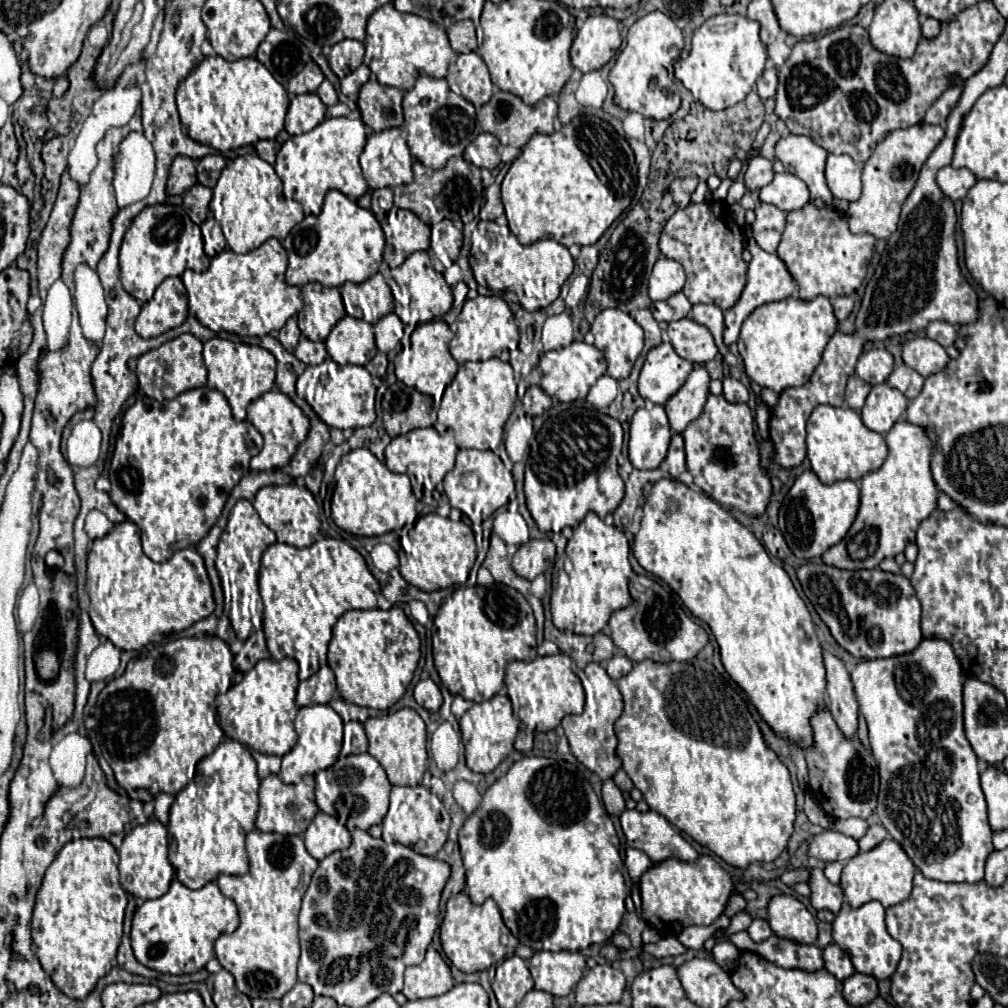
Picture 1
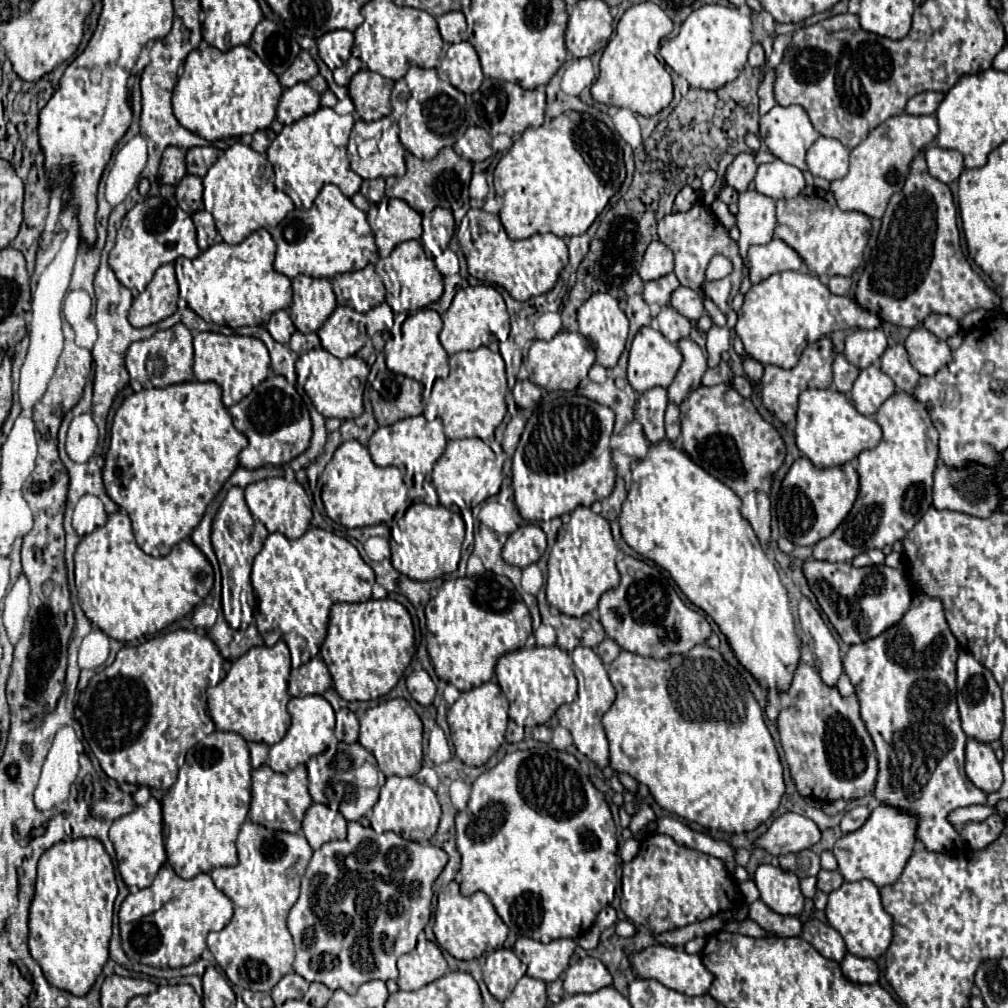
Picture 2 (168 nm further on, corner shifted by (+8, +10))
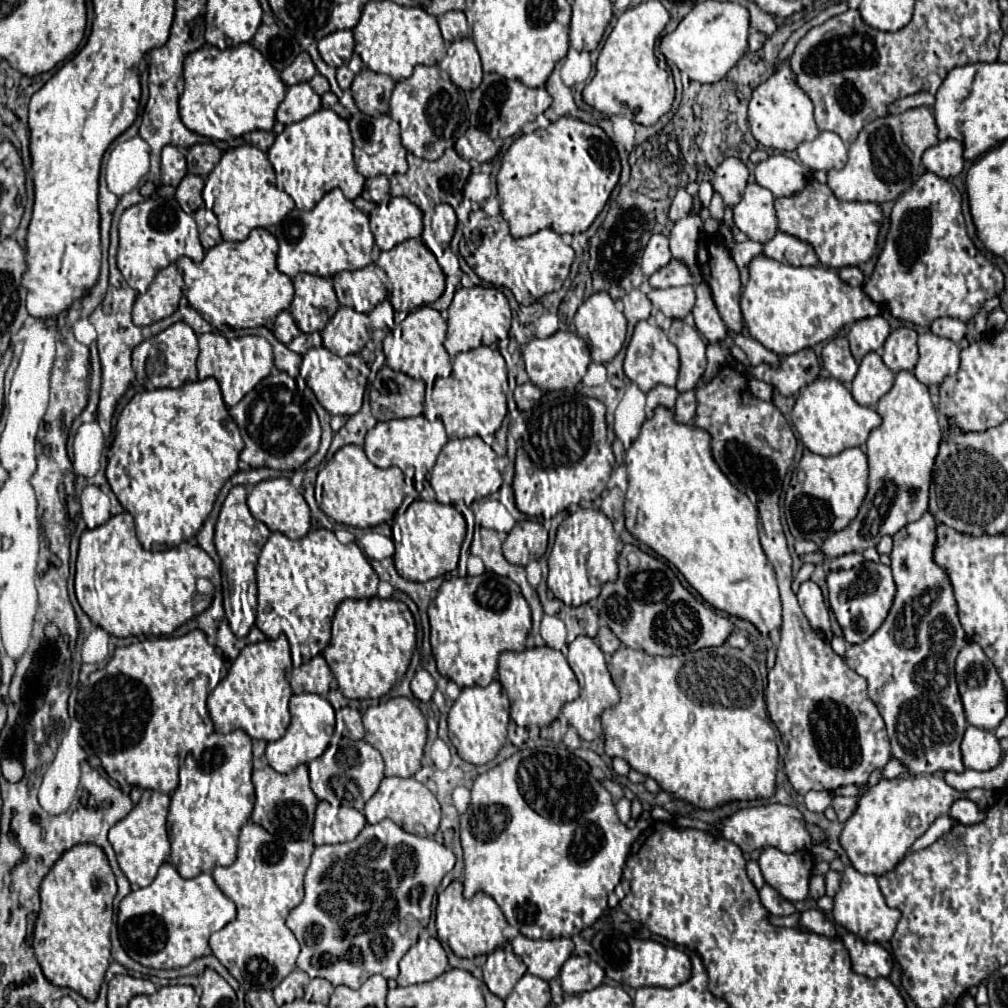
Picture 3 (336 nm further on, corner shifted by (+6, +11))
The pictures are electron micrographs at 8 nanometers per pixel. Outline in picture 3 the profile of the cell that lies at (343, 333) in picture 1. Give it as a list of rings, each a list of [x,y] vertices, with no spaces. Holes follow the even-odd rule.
[[[340,307],[320,333],[324,347],[338,357],[360,353],[362,347],[370,341],[368,323],[368,315],[350,307]]]

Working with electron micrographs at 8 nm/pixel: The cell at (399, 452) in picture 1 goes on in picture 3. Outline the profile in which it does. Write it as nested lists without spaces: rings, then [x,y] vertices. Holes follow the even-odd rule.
[[[418,415],[418,417],[406,417],[406,419],[392,419],[392,421],[386,421],[386,423],[376,423],[368,433],[366,433],[366,441],[364,441],[364,453],[366,457],[376,465],[376,467],[400,467],[406,475],[406,483],[412,485],[412,491],[418,491],[418,493],[412,493],[412,497],[408,499],[416,499],[420,495],[420,483],[424,481],[426,473],[434,467],[436,463],[436,457],[438,453],[442,451],[442,447],[446,445],[448,441],[448,435],[444,433],[444,425],[440,421],[436,423],[430,423],[424,415]]]

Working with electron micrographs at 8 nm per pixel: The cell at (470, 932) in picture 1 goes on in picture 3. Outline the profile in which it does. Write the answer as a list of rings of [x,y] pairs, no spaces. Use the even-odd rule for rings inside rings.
[[[452,881],[440,895],[436,905],[436,929],[438,939],[450,945],[454,955],[458,957],[476,957],[476,955],[488,955],[494,951],[502,941],[502,929],[506,927],[506,919],[496,905],[492,897],[486,893],[476,893],[472,899],[464,899],[462,895],[462,883]]]

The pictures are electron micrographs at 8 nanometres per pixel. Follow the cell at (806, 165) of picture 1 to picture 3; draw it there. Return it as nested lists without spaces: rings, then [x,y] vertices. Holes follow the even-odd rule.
[[[790,59],[776,63],[766,79],[760,81],[752,91],[748,105],[748,123],[754,139],[764,147],[774,147],[780,151],[794,151],[798,143],[812,141],[818,137],[818,127],[814,123],[814,107],[810,97],[798,87],[794,71],[790,69]]]

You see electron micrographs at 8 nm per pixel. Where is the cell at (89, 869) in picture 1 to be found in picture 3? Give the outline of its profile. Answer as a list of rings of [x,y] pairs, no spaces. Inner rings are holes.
[[[76,845],[48,871],[40,885],[42,909],[34,925],[34,953],[46,979],[96,1001],[111,961],[110,932],[114,925],[114,873],[96,845]]]

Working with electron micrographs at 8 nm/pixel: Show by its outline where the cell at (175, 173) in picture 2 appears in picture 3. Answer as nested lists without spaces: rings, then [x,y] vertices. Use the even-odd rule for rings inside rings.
[[[166,145],[161,152],[161,181],[164,185],[176,187],[186,175],[184,151],[176,145]]]

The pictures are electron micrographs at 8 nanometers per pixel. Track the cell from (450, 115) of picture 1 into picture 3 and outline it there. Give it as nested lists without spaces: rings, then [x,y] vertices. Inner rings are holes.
[[[416,65],[414,73],[396,83],[390,101],[390,117],[400,123],[402,145],[416,157],[436,161],[444,149],[454,147],[456,139],[462,137],[468,129],[468,119],[464,113],[466,97],[440,67]]]

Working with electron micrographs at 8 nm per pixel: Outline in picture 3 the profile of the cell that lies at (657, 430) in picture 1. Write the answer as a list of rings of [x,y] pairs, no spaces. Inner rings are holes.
[[[658,385],[648,393],[648,401],[646,401],[646,415],[652,417],[654,407],[664,405],[664,407],[674,407],[674,401],[678,397],[678,391],[674,387],[666,387],[666,385]]]

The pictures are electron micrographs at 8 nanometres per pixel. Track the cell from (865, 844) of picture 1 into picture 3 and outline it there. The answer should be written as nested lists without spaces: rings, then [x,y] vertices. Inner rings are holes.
[[[836,795],[832,799],[832,807],[834,807],[836,815],[838,815],[838,821],[844,823],[856,809],[856,797],[840,797],[840,795]]]

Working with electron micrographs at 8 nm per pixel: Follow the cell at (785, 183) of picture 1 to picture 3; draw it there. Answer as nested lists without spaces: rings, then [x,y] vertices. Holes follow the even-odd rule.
[[[780,153],[770,155],[766,161],[760,161],[754,175],[758,185],[770,189],[774,197],[790,197],[806,187],[810,169],[800,165],[796,159]]]

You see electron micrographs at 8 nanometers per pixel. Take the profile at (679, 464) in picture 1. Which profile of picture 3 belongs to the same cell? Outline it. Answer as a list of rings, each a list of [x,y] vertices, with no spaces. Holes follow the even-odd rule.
[[[696,389],[680,393],[676,399],[676,421],[680,423],[692,423],[696,415]]]

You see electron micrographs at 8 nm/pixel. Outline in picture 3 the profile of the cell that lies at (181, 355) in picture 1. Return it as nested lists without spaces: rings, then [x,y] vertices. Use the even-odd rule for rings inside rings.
[[[174,323],[166,331],[154,335],[152,339],[142,341],[132,351],[132,367],[136,371],[138,383],[146,389],[162,389],[162,387],[182,387],[182,383],[190,383],[198,379],[196,373],[196,357],[198,357],[198,335],[186,323]]]

